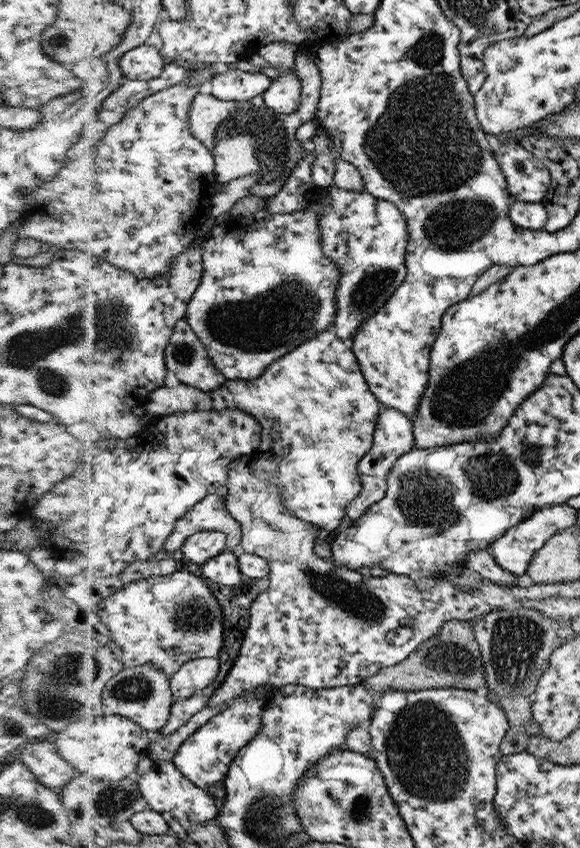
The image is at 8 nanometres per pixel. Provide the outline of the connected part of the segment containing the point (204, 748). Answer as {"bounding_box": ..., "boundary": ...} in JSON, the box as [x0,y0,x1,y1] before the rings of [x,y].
{"bounding_box":[175,684,277,789],"boundary":[[[272,684],[259,686],[236,697],[232,706],[199,728],[186,741],[175,756],[177,767],[190,780],[200,785],[200,788],[208,789],[220,780],[225,780],[240,752],[248,747],[263,730],[264,715],[276,688],[277,686]]]}

